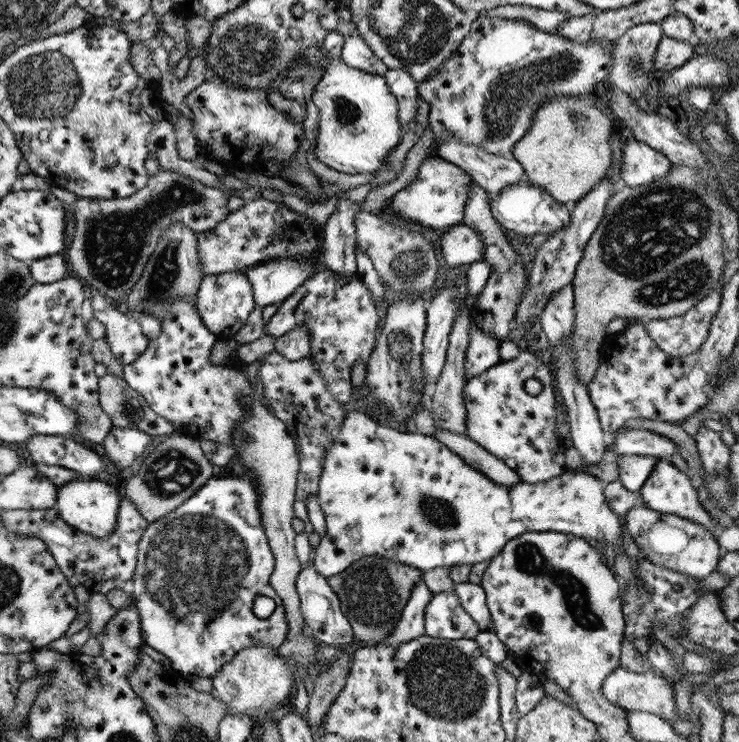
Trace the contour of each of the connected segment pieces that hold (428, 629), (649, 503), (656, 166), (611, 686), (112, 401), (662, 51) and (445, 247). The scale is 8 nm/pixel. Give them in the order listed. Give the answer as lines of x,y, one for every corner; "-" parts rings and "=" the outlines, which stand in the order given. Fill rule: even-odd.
453,590
434,594
425,612
425,634
448,640
472,639
480,633
474,618
464,610
=
658,460
654,466
652,474
648,476
639,490
643,504
655,512
666,515
675,515
684,518
693,524
704,526
708,532
715,534
722,528
718,525
712,516
706,511
700,501
700,496
694,488
691,479
680,469
678,469
669,460
=
634,137
623,140
626,143
624,146
624,155
622,156
622,172
621,182
628,186
642,186
656,182
660,178
664,178
673,164
664,156
664,153
658,152
655,148
648,146
644,141
636,140
=
643,656
642,660
648,667
647,671
637,673
619,666
616,670
608,674
604,682
602,682
602,693
604,693
604,697
608,701
620,705
621,708
624,708
628,712
650,712
669,722
682,720
682,718
676,715
676,698
671,685
662,678
662,675
652,669
652,663
646,656
=
114,374
102,376
98,382
98,394
100,406
116,428
138,428
150,436
168,436
177,432
176,428
168,420
158,416
139,391
130,388
123,378
=
663,34
654,57
654,70
660,75
663,72
680,68
688,59
695,55
694,45
687,44
678,40
673,40
=
463,222
449,227
437,243
449,266
471,265
481,261
485,252
482,236

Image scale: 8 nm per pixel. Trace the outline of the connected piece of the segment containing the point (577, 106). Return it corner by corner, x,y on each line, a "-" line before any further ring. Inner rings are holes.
562,96
548,100
534,112
530,130
514,144
512,154
522,164
529,182
544,188
554,200
573,205
609,173
612,119
593,105
592,96

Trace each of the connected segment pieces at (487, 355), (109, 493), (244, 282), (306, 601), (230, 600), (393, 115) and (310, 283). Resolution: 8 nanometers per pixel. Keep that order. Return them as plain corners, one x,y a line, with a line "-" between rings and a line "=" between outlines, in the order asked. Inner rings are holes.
470,318
468,329
468,349
465,356
465,378
479,376
501,361
499,346
502,340
494,333
488,333
480,329
=
86,477
80,478
80,480
76,478
68,484
58,486
56,502
55,508
59,512
60,518
80,532
86,532
96,538
108,538
114,534
116,524
119,522
120,494
116,487
106,481
=
244,273
207,275
200,281
196,299
197,312
202,321
221,341
234,338
246,323
249,314
255,310
252,283
=
303,566
300,570
300,574
297,576
296,581
297,593
300,597
300,614
304,616
309,632
323,644
338,646
340,644
349,644
352,640
355,640
355,636
350,624
350,621
344,616
342,612
338,595
330,585
328,580
324,576
320,576
312,566
=
246,471
246,474
238,475
237,477
231,475
224,477
213,476
196,491
196,494
192,495
171,514
156,520
156,522
149,523
138,546
139,550
136,558
138,562
136,562
136,568
134,568
134,576
131,578
132,584
134,584
131,596
136,601
136,607
138,607
144,642
154,648
154,650
164,654
170,660
170,666
182,673
187,680
199,676
213,677
227,662
230,662
233,656
236,656
244,648
262,644
262,646
272,646
272,648
277,649
286,642
286,638
288,638
288,621
286,621
282,599
276,594
271,585
270,576
275,567
275,558
268,544
264,525
262,525
260,495
258,495
258,487
256,487
254,475
247,474
-
257,596
268,596
276,603
276,607
269,617
261,619
254,614
253,604
=
330,31
324,38
324,48
332,56
332,61
325,68
324,76
314,87
311,99
320,109
320,121
317,125
316,157
326,166
344,174
374,173
386,162
386,157
396,150
402,142
402,125
398,121
397,98
390,92
383,75
370,74
352,68
340,59
340,50
345,46
342,34
=
322,267
281,303
282,306
264,324
265,334
277,339
296,326
306,326
310,334
309,356
326,382
328,392
336,402
350,402
354,396
351,372
356,364
369,360
380,326
380,316
368,287
359,277
341,278
336,272

